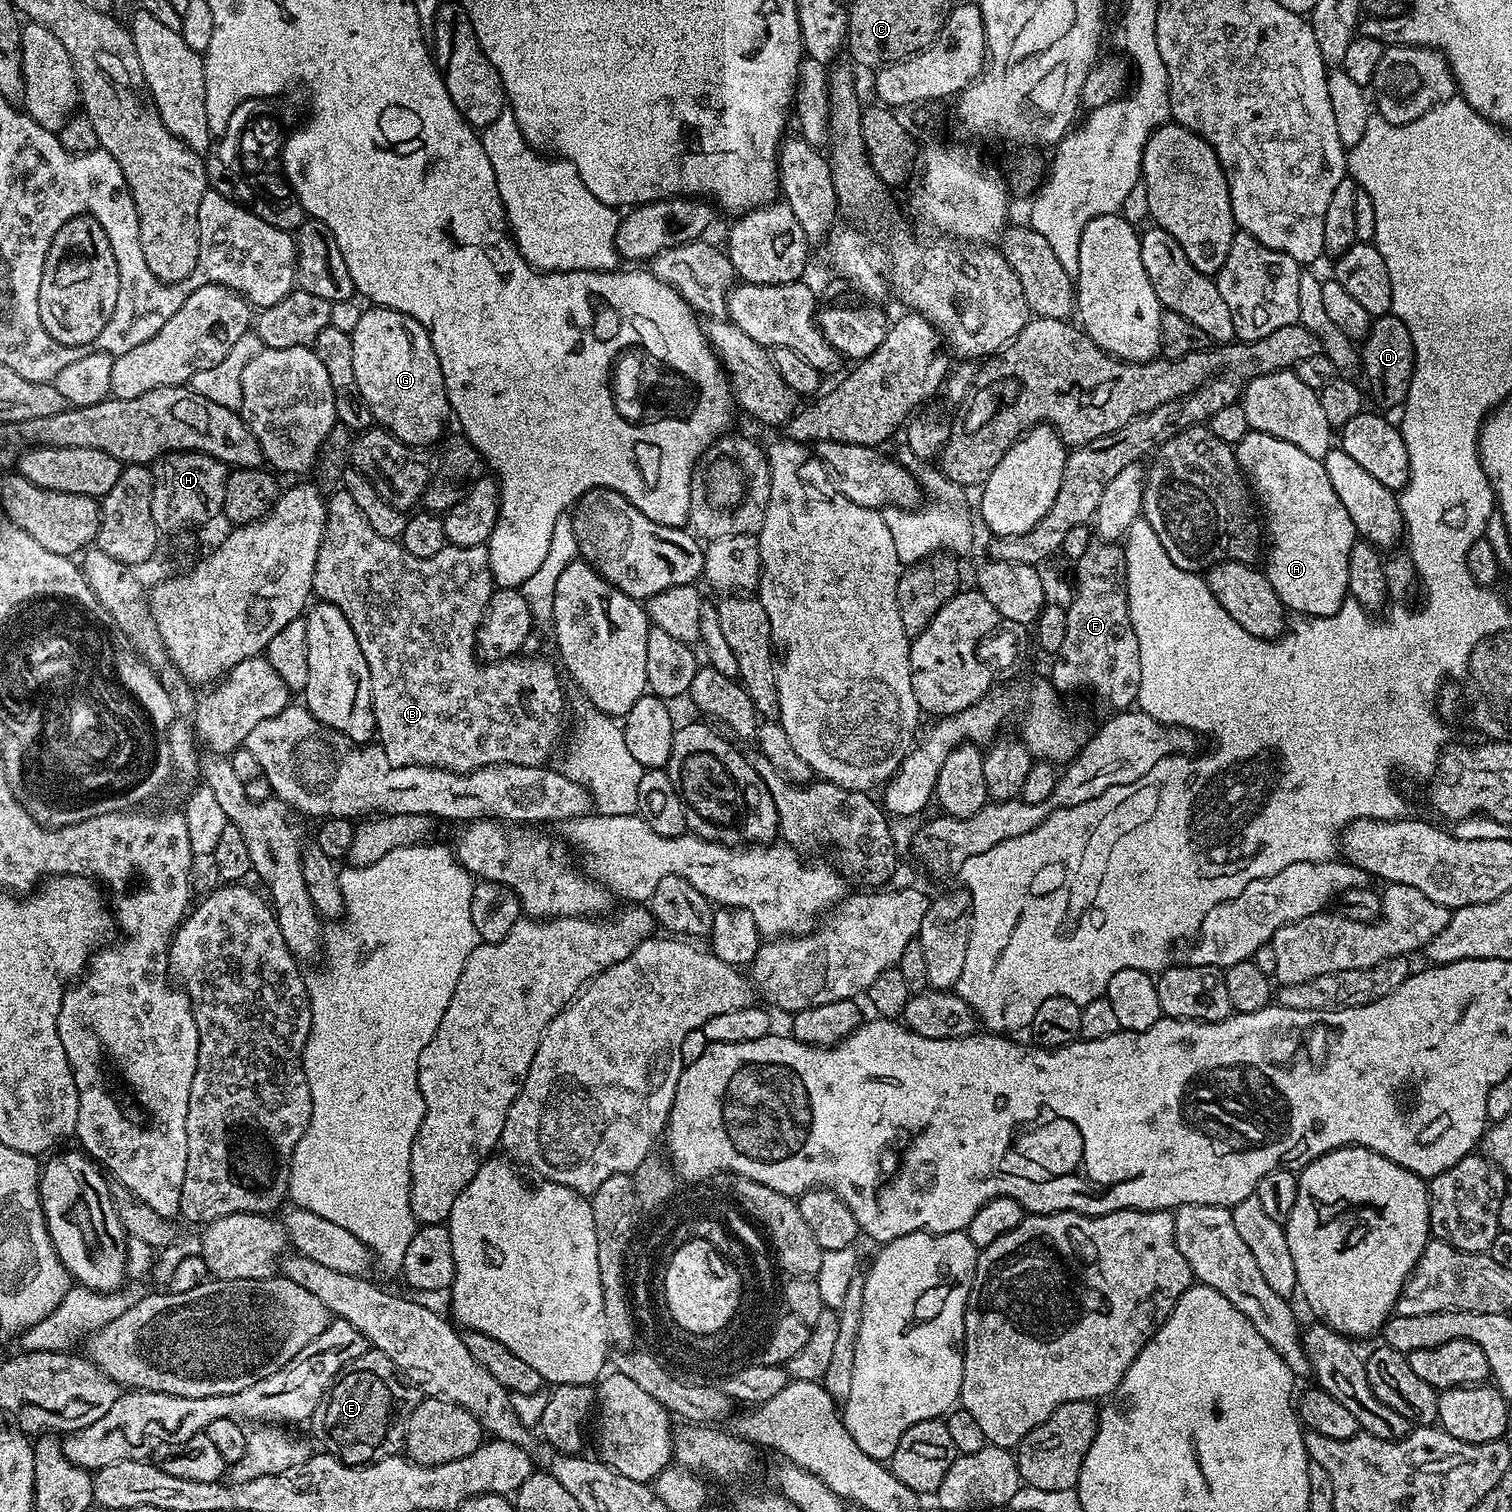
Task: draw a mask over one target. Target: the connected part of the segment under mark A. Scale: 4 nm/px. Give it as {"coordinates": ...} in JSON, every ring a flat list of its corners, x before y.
{"coordinates":[[1249,430,1235,444,1234,451,1240,470,1262,509,1262,520,1266,525,1266,556,1268,552,1266,575,1270,586,1274,586,1274,594,1278,594,1289,613,1296,612,1292,614,1301,617,1334,614,1349,599,1350,552,1358,533,1354,522,1350,522,1350,514,1346,514,1346,506,1342,506,1338,494,1334,494,1334,486,1330,486,1323,460,1310,458,1290,442,1253,430]]}

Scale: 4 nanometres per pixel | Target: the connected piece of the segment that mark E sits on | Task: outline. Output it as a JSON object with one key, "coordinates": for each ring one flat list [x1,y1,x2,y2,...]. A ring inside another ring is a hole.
{"coordinates":[[369,1350,335,1376,322,1402,318,1402,318,1410,314,1410,310,1427,324,1443,323,1451,337,1456,343,1464,374,1464,403,1449,410,1414,414,1414,421,1399,420,1389,406,1379,386,1354]]}

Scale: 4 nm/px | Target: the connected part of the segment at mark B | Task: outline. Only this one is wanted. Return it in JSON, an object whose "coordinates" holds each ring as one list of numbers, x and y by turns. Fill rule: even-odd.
{"coordinates":[[337,490,331,493,327,505,328,526,324,531,320,557,314,570,312,591,323,603,338,606,342,610,342,614,346,614,346,622,350,622,350,630,354,630,354,638,358,638,362,658,366,658,366,666,370,666,370,686,372,687,372,705,374,706,378,744,384,749,390,762,395,767,421,764,431,768,445,768,451,772,476,772,480,768,495,764,513,764,531,768,547,765,551,761,548,759,555,754,556,747,559,746,560,739,564,736,564,719,567,716,569,719,570,716,570,700,567,695,564,697,564,684,560,681,561,673,555,663,552,665,548,660,539,660,536,656,524,656,525,654,488,663,478,659,476,635,494,591,487,547,482,544,478,546,448,544,442,550,438,550,438,554,434,554,434,558,414,558,414,554,406,551,399,540,382,538,382,534,377,534,370,527,370,522,366,522,366,514,362,514,362,509,354,502,354,498,350,498,348,492]]}

